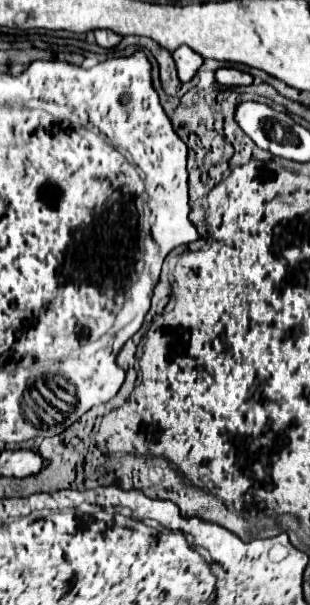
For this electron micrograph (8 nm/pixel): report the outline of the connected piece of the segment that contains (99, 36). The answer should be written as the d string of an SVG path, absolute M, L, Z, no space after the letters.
M98 30L98 32L94 32L94 36L96 36L96 44L102 48L114 48L122 40L118 34L114 34L110 30Z

